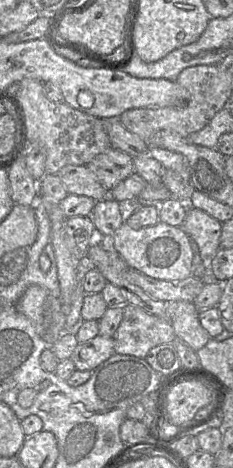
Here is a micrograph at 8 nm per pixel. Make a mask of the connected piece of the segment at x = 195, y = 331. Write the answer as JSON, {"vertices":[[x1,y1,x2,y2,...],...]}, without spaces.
{"vertices":[[172,301,167,303,167,318,176,338,195,352,203,348,211,338,200,324,198,312,193,302]]}

